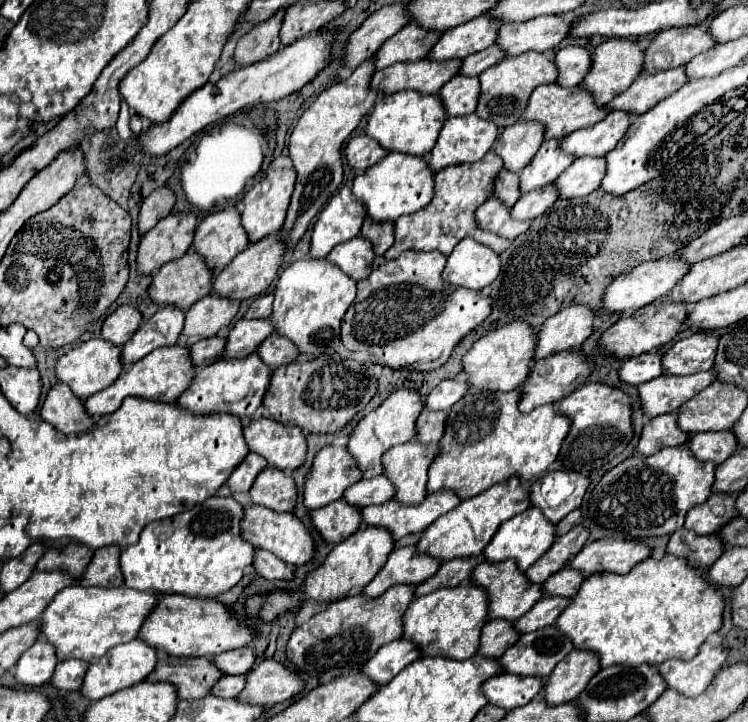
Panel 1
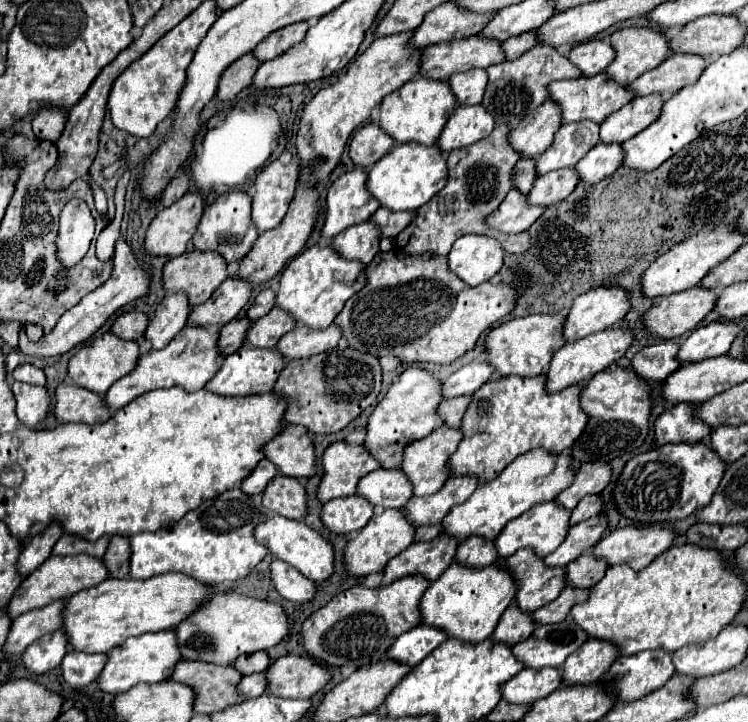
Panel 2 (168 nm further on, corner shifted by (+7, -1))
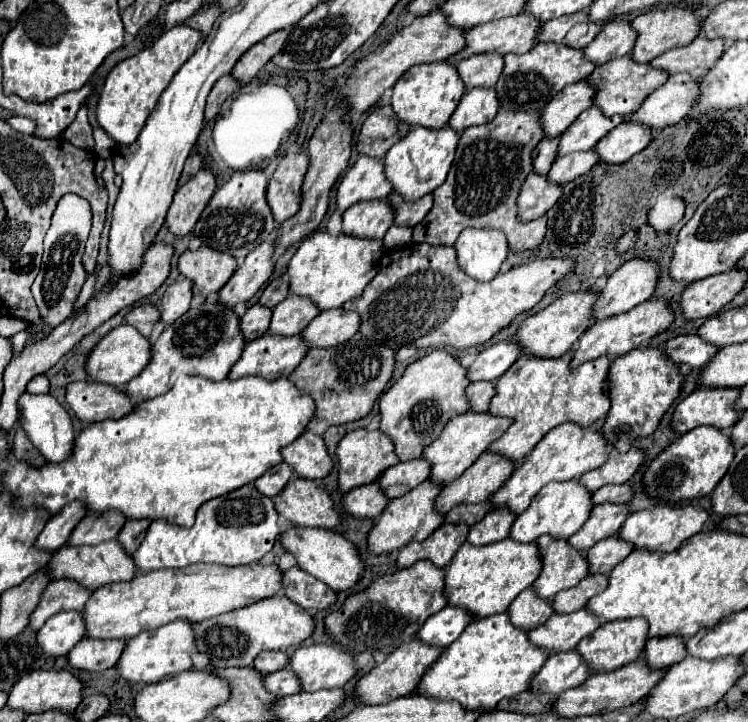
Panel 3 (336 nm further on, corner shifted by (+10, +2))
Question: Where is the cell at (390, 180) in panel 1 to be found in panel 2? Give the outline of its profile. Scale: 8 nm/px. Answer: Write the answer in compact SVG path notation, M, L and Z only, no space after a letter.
M401 143L395 145L383 159L379 159L371 171L367 187L379 203L391 211L415 211L437 195L447 183L447 159L437 145Z

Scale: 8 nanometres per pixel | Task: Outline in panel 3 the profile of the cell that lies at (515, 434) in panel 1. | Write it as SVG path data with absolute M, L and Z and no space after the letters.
M566 352L560 358L534 358L520 356L498 380L496 380L496 396L492 396L492 404L488 412L492 416L506 416L512 420L510 428L490 444L486 452L498 452L506 460L518 462L522 460L538 440L552 428L572 422L580 428L588 428L610 410L610 400L604 394L604 380L610 366L610 360L596 358L570 370L570 354Z

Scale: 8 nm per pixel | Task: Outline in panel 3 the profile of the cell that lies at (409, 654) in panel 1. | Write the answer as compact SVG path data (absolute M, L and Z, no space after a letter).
M446 606L438 614L432 614L416 632L414 638L430 646L448 646L460 636L460 632L470 622L472 616L468 612L462 612L462 608Z

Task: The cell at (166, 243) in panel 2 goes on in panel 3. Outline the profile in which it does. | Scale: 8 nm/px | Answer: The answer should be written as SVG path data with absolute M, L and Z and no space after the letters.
M208 168L200 170L182 188L178 188L164 222L168 232L172 232L176 238L184 238L186 234L190 234L214 190L216 178Z

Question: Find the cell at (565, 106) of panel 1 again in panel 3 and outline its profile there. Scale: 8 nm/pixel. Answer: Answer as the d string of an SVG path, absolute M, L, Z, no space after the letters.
M626 54L622 58L616 58L602 66L596 66L592 76L588 76L586 80L594 88L592 104L596 108L600 108L604 112L604 116L614 116L614 114L630 116L648 94L652 94L658 86L664 84L666 78L668 78L666 72L654 70L654 68L650 68L650 64L636 64L630 60L630 54Z

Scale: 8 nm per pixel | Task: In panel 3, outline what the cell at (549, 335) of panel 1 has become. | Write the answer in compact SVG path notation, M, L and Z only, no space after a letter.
M638 258L626 262L612 276L608 276L606 286L598 290L598 298L592 308L592 320L606 320L646 302L654 292L656 278L658 266L654 262Z

